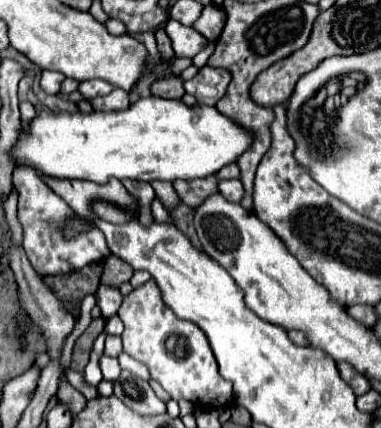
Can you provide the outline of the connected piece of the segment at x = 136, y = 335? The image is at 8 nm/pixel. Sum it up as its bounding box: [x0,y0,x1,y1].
[119,279,233,407]

